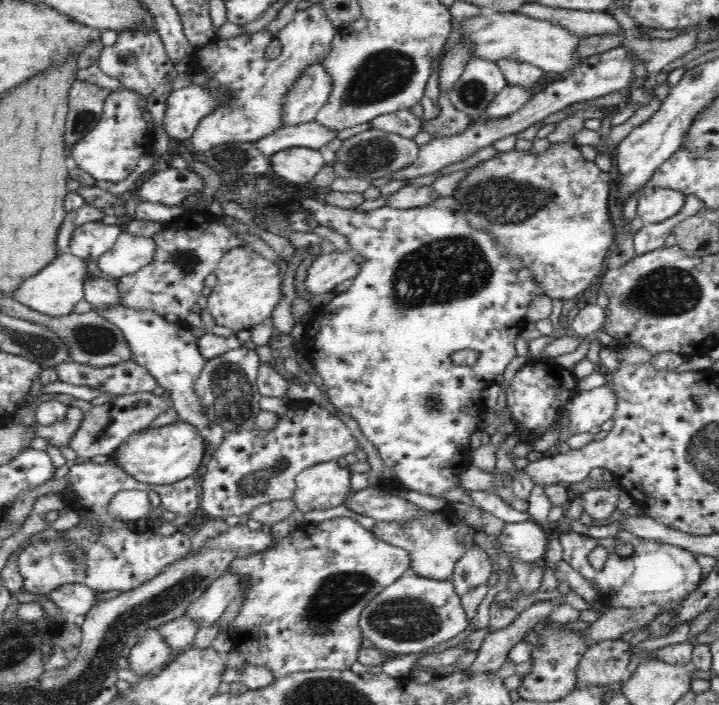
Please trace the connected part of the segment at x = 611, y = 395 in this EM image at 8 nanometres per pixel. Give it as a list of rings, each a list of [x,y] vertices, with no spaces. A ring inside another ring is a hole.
[[[611,381],[604,386],[576,393],[565,404],[568,410],[568,430],[572,434],[588,432],[594,426],[601,426],[615,413],[617,396]]]

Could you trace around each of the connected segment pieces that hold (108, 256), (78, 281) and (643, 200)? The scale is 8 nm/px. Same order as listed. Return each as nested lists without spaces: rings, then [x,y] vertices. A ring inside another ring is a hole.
[[[122,231],[115,245],[96,260],[100,272],[106,276],[121,277],[131,275],[148,264],[155,253],[155,242],[144,236]]]
[[[70,252],[64,253],[58,255],[34,276],[23,280],[20,288],[14,292],[14,299],[32,310],[51,317],[67,315],[73,312],[72,308],[75,304],[85,299],[83,282],[90,275],[86,267],[86,260],[80,259]]]
[[[651,186],[637,198],[637,216],[644,224],[659,223],[674,216],[684,203],[684,192]]]

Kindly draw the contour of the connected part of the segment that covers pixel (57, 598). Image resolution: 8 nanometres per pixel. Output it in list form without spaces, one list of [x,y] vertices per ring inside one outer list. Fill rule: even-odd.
[[[68,583],[51,590],[45,596],[69,617],[73,617],[79,614],[88,614],[90,609],[100,602],[96,599],[97,593],[99,592],[84,584]]]

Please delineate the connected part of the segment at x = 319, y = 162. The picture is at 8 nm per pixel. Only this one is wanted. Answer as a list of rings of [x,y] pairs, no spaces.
[[[295,147],[276,152],[270,158],[270,164],[278,176],[301,187],[320,172],[328,158],[323,150]]]

